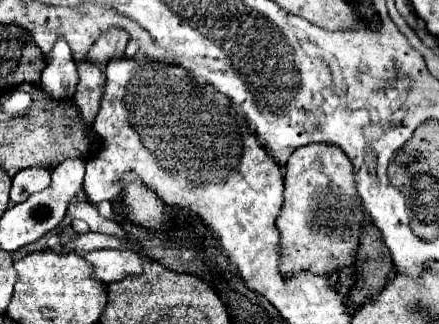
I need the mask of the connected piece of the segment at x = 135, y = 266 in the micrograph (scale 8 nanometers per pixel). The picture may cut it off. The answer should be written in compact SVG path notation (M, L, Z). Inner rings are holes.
M93 250L85 260L93 266L91 276L105 284L121 280L125 272L141 272L141 260L133 250Z

